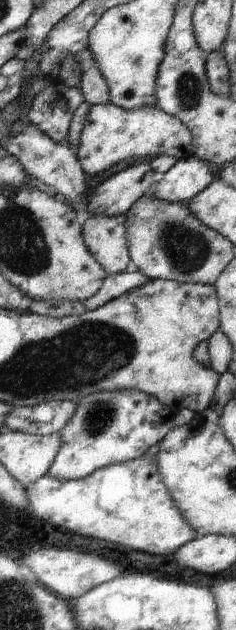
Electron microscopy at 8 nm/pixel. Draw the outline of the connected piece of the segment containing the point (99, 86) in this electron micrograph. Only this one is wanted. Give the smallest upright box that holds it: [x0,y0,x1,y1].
[75,49,109,105]

